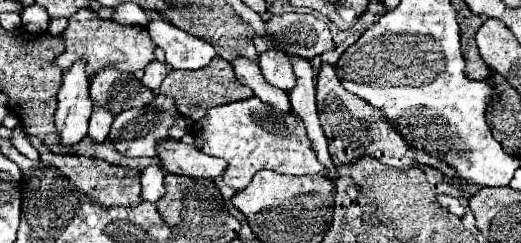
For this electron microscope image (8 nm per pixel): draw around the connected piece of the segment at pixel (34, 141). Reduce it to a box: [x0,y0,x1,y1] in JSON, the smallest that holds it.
[28,134,142,206]

